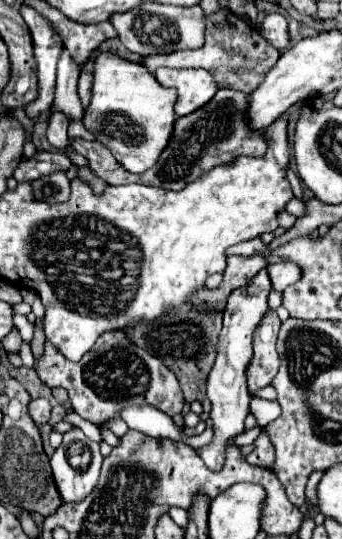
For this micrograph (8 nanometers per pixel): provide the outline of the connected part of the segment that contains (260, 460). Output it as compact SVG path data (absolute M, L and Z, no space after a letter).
M261 432L261 436L255 440L255 450L247 456L247 462L253 466L269 468L269 470L273 468L273 446L265 432Z

